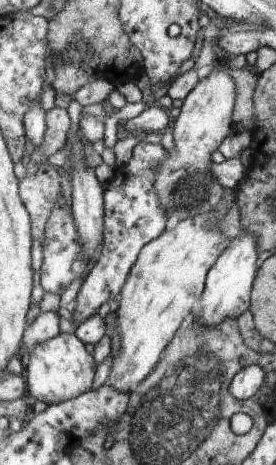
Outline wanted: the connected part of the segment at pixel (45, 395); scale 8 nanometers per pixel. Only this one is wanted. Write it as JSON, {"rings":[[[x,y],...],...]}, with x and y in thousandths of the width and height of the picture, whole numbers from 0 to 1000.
{"rings":[[[225,714],[174,733],[127,740],[94,791],[98,837],[127,858],[178,873],[275,858],[333,837],[351,787],[337,759],[319,759],[308,735],[279,718]]]}

